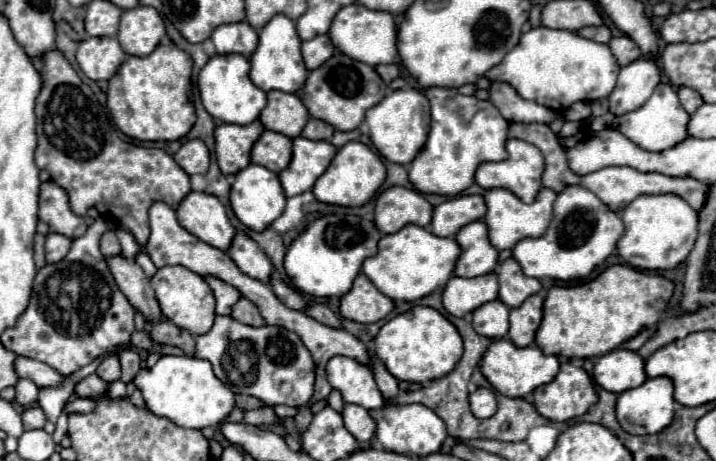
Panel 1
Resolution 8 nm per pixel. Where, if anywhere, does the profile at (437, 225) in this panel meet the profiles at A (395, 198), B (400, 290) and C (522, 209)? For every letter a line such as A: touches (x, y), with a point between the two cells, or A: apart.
A: touches (431, 217)
B: touches (439, 236)
C: touches (485, 206)

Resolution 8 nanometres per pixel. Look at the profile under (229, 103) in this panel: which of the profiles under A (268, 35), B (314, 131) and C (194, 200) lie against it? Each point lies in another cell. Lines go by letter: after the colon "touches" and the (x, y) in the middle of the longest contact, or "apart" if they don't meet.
A: touches (252, 80)
B: apart
C: apart

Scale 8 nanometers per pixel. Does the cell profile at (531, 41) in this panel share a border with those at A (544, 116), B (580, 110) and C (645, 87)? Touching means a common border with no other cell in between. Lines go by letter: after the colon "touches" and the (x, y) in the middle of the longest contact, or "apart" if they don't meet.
A: touches (524, 98)
B: touches (574, 103)
C: touches (615, 83)

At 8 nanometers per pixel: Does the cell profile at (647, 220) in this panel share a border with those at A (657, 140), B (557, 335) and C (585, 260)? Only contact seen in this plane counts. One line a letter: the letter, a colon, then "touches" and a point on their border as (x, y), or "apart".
A: apart
B: touches (641, 269)
C: touches (622, 234)

